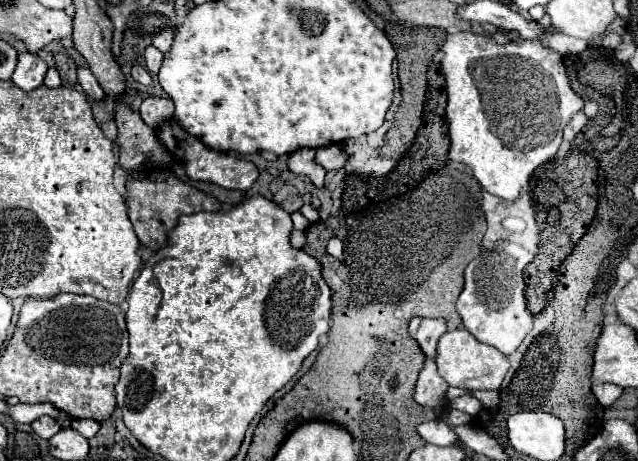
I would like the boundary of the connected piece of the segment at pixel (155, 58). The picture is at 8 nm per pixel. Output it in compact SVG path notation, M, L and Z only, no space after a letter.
M148 45L146 51L144 51L144 57L146 57L146 69L156 75L160 65L162 65L162 61L164 61L164 53L158 51L154 45Z

